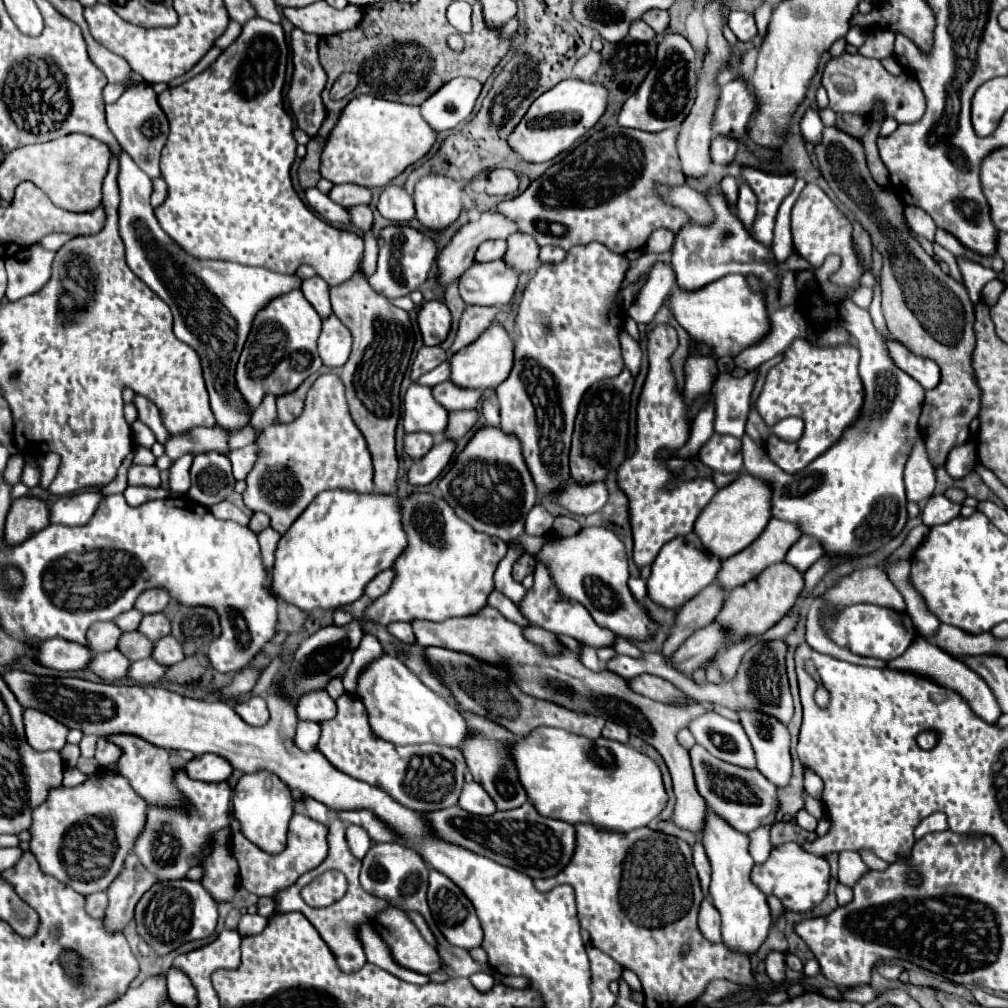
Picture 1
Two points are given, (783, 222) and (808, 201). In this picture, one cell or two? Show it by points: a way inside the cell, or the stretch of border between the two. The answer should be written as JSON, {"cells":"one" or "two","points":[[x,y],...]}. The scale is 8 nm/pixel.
{"cells":"two","points":[[794,252],[794,241],[791,231],[792,208],[806,184]]}

